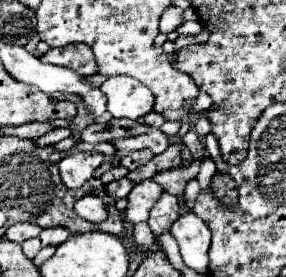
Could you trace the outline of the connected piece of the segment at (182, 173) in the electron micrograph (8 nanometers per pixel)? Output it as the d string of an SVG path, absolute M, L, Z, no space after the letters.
M194 159L190 165L186 167L174 167L174 169L168 169L168 171L162 171L162 173L154 173L152 181L156 181L158 185L162 185L168 193L174 193L174 195L182 195L184 193L184 187L186 183L196 177L200 165L202 165L204 159Z

